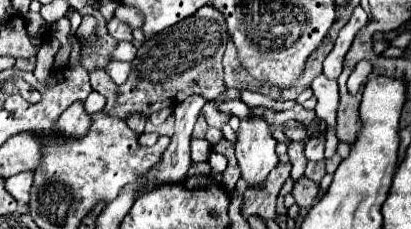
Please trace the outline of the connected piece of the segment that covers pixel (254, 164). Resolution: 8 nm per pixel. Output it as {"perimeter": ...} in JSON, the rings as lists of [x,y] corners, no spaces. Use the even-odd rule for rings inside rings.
{"perimeter":[[[262,118],[250,122],[242,120],[236,138],[236,160],[242,180],[246,180],[248,186],[264,186],[268,174],[278,166],[278,156],[274,152],[278,142],[270,134],[268,124]]]}

